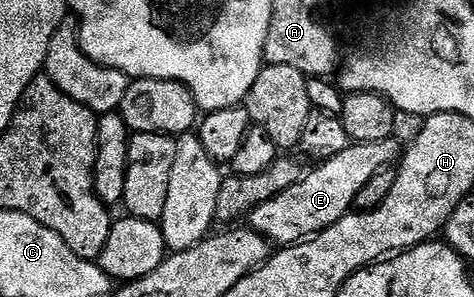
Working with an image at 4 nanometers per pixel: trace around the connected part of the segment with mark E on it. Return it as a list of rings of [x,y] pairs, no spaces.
[[[392,137],[375,140],[375,144],[352,143],[346,150],[339,152],[339,156],[331,156],[331,160],[314,165],[313,171],[310,174],[308,171],[301,182],[295,184],[295,188],[287,188],[287,192],[279,192],[275,200],[259,204],[259,208],[249,214],[248,225],[270,244],[281,248],[295,246],[312,238],[314,234],[322,234],[353,210],[355,196],[359,196],[375,172],[392,167],[402,157],[403,146],[397,141],[396,137]]]

